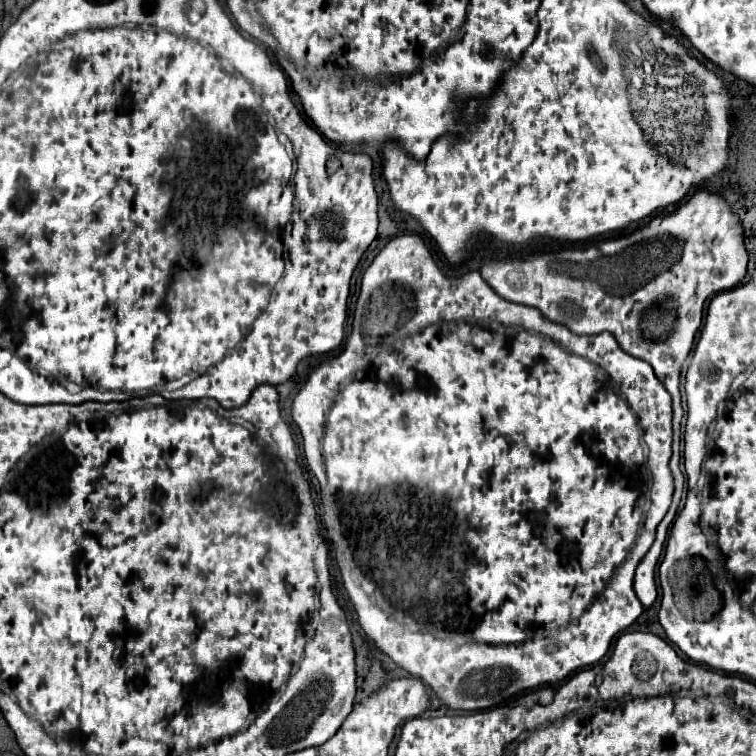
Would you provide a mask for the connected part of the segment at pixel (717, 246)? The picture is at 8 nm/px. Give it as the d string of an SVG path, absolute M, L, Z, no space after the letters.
M697 189L691 199L679 205L673 213L653 217L631 235L589 244L586 248L579 245L577 243L577 249L531 253L520 259L487 259L481 265L481 277L503 299L535 307L545 319L569 327L575 335L597 335L601 331L611 333L623 351L647 361L657 379L669 391L673 399L673 455L669 467L675 477L675 493L667 515L657 527L655 543L637 565L633 583L641 605L651 607L657 599L655 567L667 539L667 529L675 519L685 481L679 469L679 425L683 417L679 393L681 365L687 359L695 333L701 327L705 301L719 291L737 287L743 281L747 275L749 255L743 243L743 225L739 217L721 195L705 189Z

